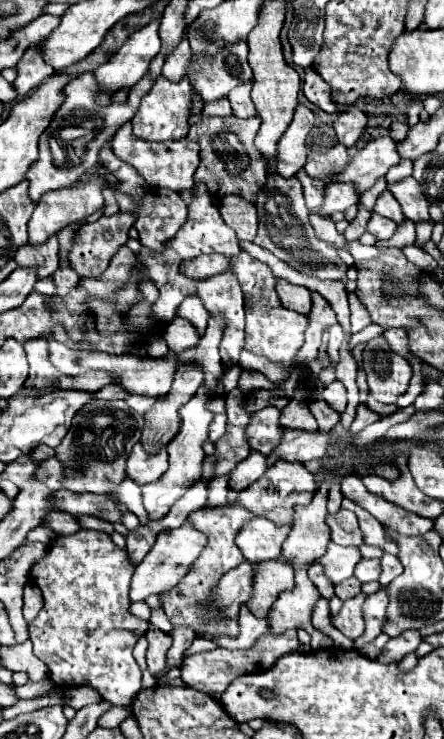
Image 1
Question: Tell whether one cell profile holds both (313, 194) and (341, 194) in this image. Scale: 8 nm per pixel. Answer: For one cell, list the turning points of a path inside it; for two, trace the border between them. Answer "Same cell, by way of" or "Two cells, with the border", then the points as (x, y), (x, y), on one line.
Two cells, with the border (326, 182), (324, 190), (324, 201), (322, 202), (320, 210), (323, 213), (329, 214), (330, 216)

